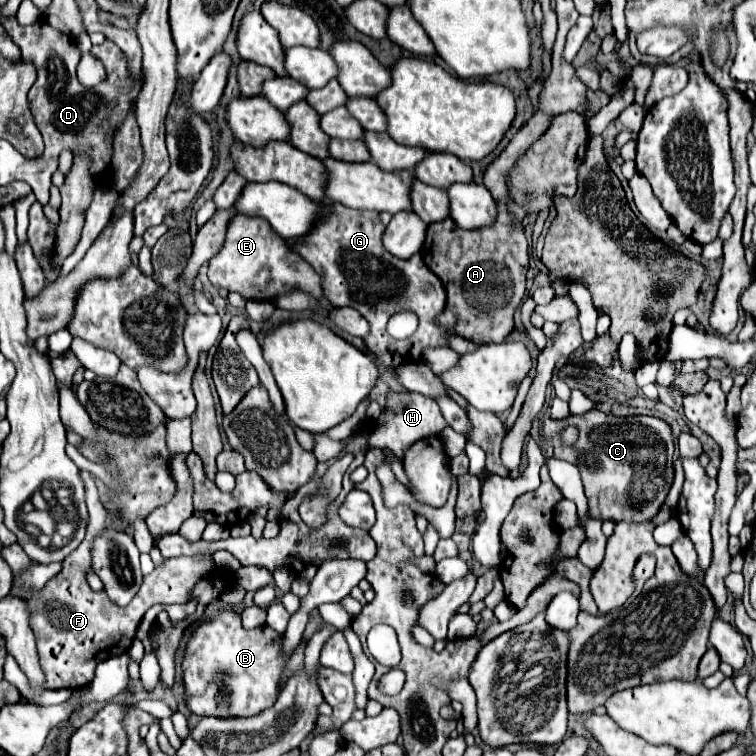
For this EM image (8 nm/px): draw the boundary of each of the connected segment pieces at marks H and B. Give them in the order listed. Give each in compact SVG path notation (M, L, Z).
M393 392L393 394L389 394L385 414L379 416L379 420L377 420L377 430L369 438L369 447L389 448L403 462L409 446L413 446L417 440L421 440L425 436L439 434L443 428L447 428L447 422L433 398L425 398L415 392Z
M219 608L209 622L195 624L195 630L187 642L185 656L181 662L185 704L197 716L213 718L249 718L271 708L279 694L279 680L291 654L283 654L283 634L275 634L269 626L255 630L243 630L241 616L233 608Z

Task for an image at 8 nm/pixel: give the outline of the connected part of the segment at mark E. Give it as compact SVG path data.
M235 214L227 228L225 242L209 262L209 280L213 286L223 286L229 292L239 292L247 300L273 300L281 296L285 290L299 286L315 298L325 298L321 278L311 264L303 262L299 254L291 250L291 246L277 236L263 218L247 218L243 214Z

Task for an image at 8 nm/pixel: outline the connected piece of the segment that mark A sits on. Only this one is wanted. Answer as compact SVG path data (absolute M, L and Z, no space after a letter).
M497 202L497 220L479 230L463 230L451 218L429 224L421 256L447 292L443 310L447 314L441 312L437 318L443 330L453 330L475 344L503 342L509 338L513 332L513 314L525 296L529 244L523 226L515 222L505 202Z

